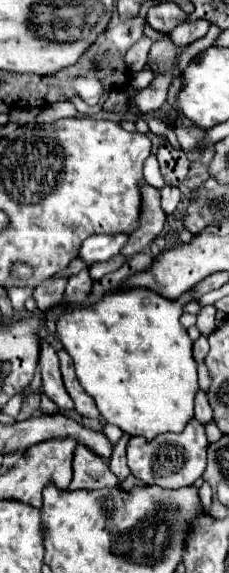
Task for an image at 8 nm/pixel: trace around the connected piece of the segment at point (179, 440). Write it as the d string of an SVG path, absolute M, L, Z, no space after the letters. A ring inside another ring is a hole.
M192 420L184 432L160 434L152 442L146 442L140 436L132 436L126 446L128 468L138 480L142 480L148 486L162 486L168 490L192 486L194 480L198 480L204 472L206 448L208 448L208 440L204 434L204 426L198 420Z

